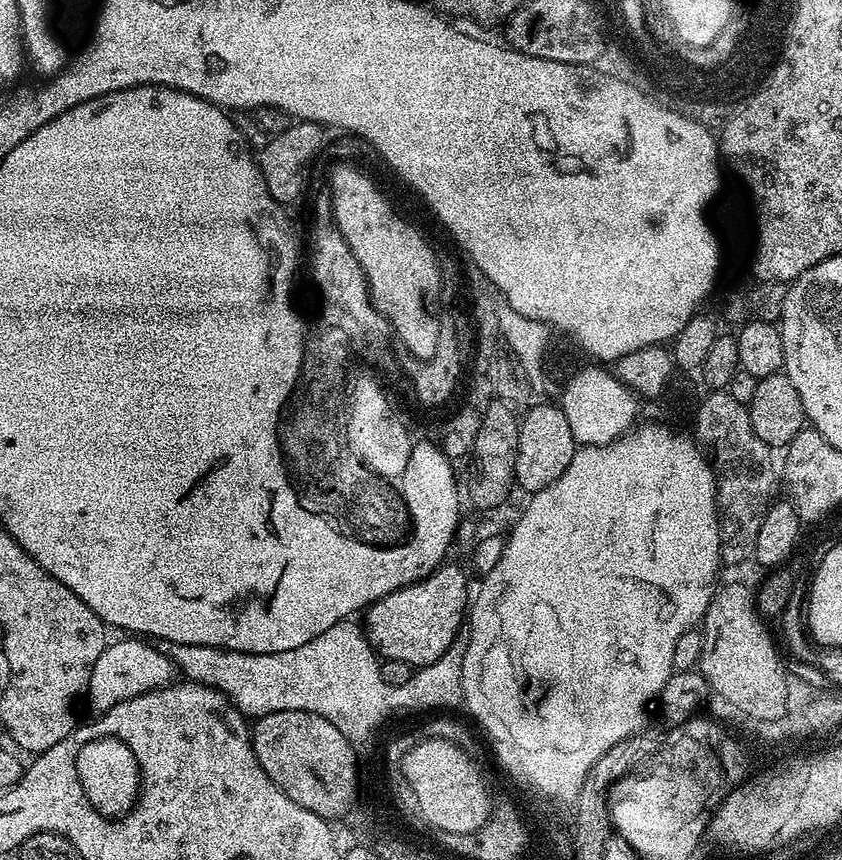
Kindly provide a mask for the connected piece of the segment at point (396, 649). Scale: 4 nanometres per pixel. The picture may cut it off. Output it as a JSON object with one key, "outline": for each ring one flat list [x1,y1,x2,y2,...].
{"outline":[[445,562,426,578,415,580,413,584,407,584,378,598,367,608,366,635,368,643,375,648,377,657,406,662,411,664,413,669,425,668,438,662,438,658,442,658,442,654,446,654,446,650,450,650,450,646,461,635,462,629,465,627,466,613,469,608,470,588,468,592,467,574,458,565]]}

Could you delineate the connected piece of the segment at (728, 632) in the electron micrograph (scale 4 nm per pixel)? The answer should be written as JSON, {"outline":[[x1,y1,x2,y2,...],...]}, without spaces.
{"outline":[[732,585,730,590,721,587,713,595,702,621,704,641,698,671,708,683,711,691,720,695,737,713,744,710,755,713,755,716,775,717,781,713,784,706,783,680,781,679,784,664,778,653,772,636,768,633,769,625,765,623,756,610,755,599,748,597,745,588,736,588]]}

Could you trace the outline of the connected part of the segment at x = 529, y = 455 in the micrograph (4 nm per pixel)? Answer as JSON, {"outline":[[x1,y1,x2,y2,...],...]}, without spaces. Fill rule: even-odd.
{"outline":[[533,403,528,412,520,420,518,434,518,458,516,459,515,487,525,494,541,492,546,486,558,482,562,478,562,470,570,466,570,458,574,458,578,447,574,434,570,434,570,426,566,422,566,414,555,403]]}

